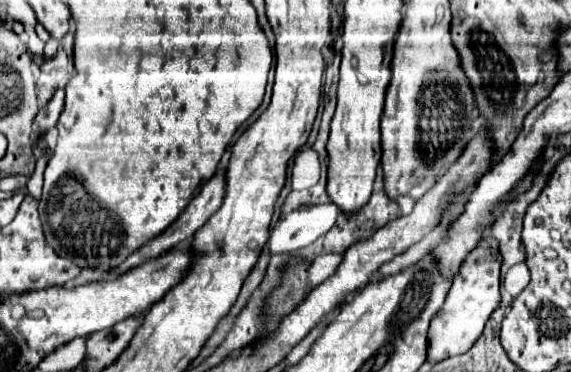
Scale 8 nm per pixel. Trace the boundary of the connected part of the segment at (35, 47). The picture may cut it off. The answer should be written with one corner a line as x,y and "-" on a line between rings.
25,26
25,32
29,34
29,50
31,50
33,54
43,54
43,42
37,38
33,26

